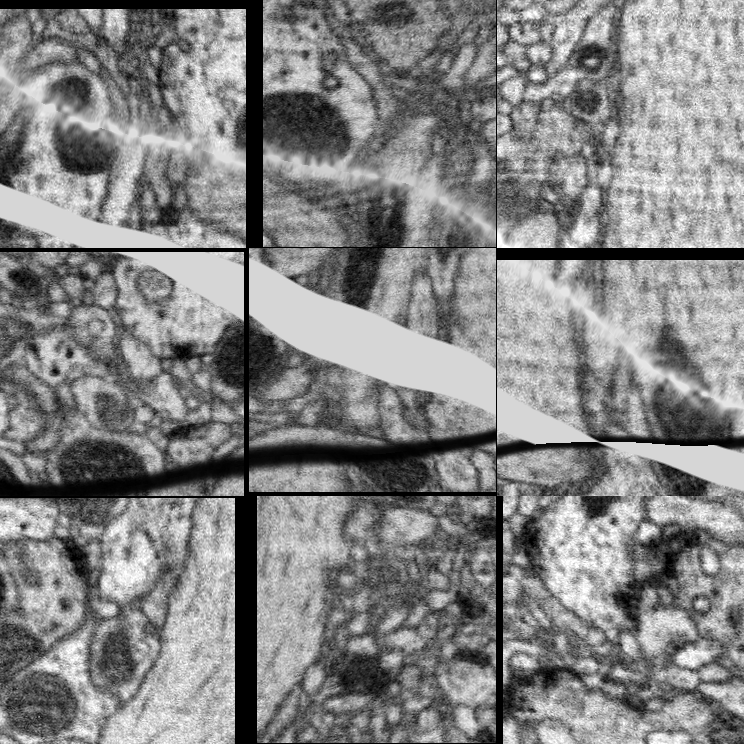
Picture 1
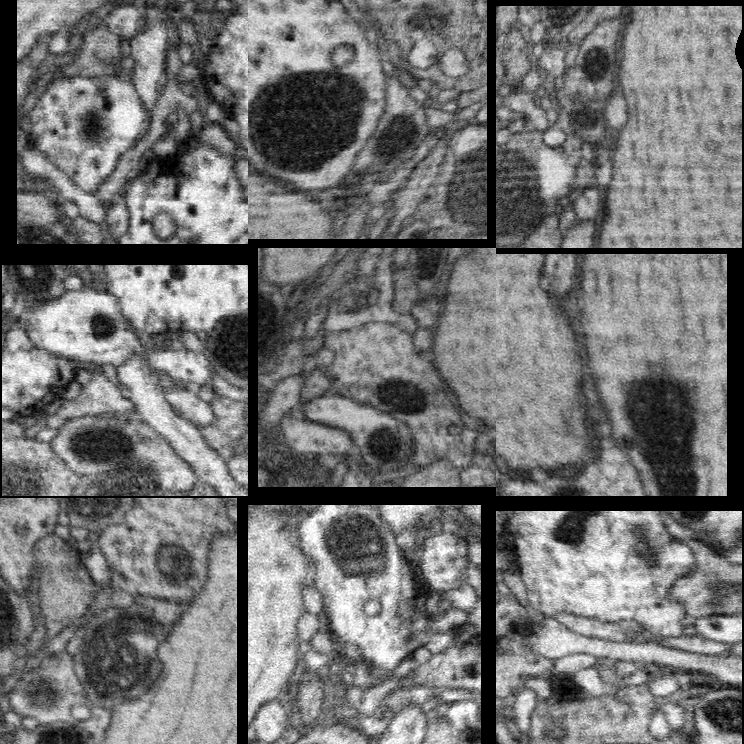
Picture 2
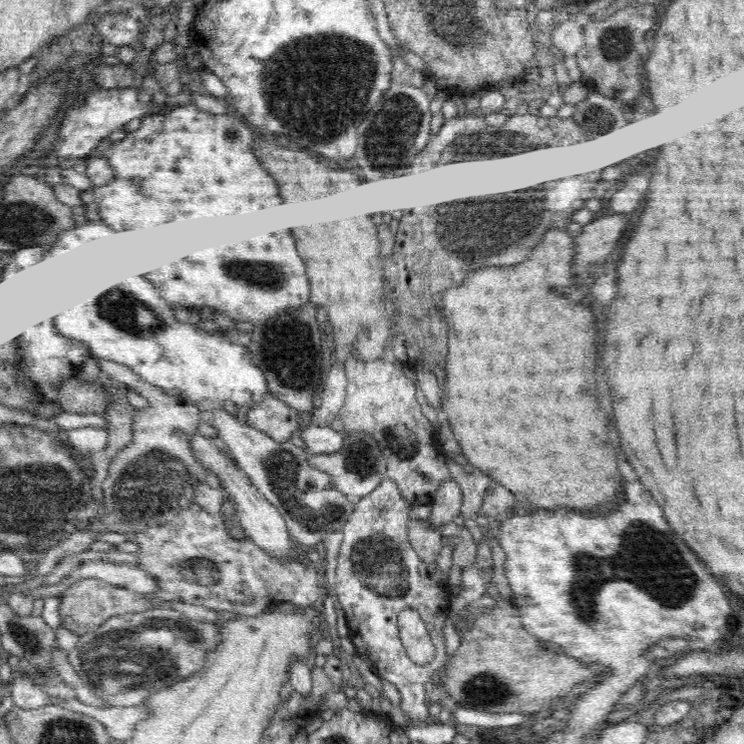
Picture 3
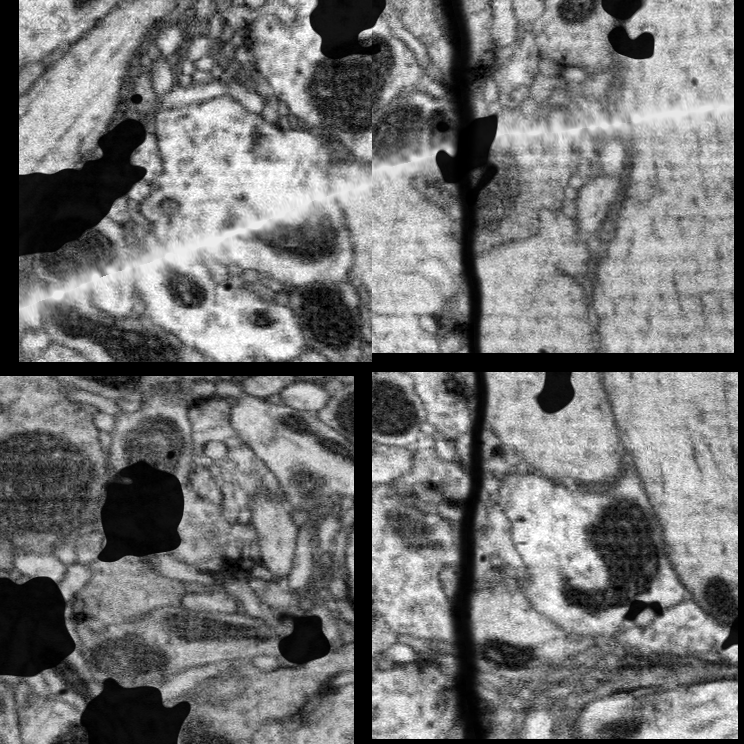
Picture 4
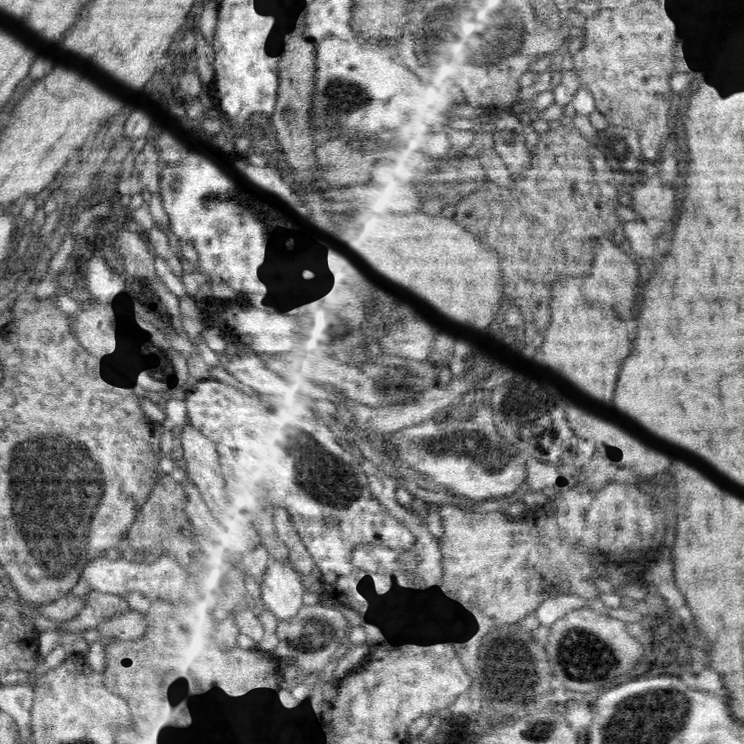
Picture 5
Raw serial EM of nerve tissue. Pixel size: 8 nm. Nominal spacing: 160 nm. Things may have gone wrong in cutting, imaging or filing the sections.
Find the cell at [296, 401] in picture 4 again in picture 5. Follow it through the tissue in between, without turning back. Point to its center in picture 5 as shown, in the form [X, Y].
[249, 370]

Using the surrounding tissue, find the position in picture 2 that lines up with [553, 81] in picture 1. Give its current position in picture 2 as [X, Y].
[555, 99]

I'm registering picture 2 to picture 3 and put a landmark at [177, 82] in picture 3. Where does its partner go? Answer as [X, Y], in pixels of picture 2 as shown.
[201, 99]

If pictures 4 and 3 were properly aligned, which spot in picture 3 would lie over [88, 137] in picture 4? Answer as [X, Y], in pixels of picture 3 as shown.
[57, 137]

